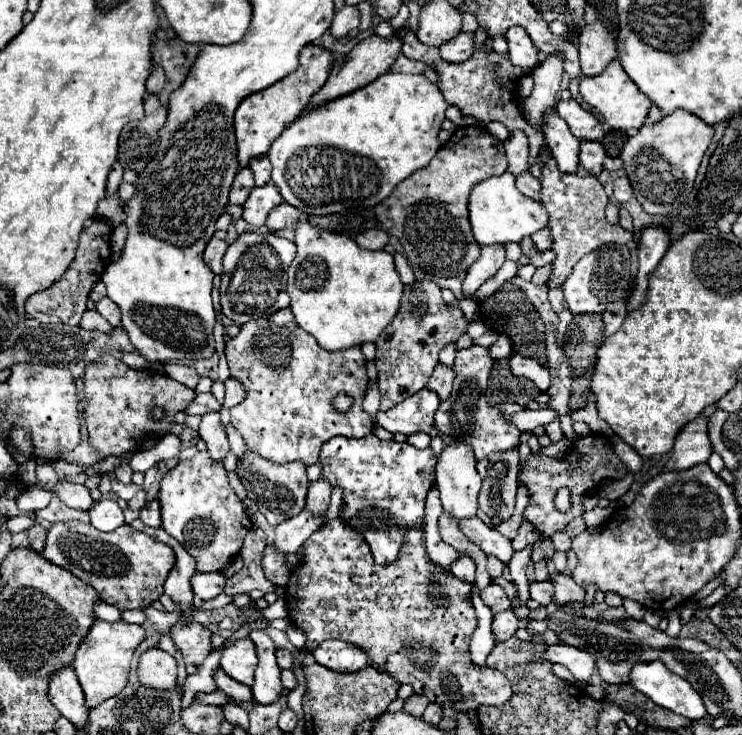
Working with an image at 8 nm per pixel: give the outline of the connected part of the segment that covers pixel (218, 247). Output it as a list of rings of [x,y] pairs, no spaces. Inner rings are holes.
[[[212,237],[210,243],[206,245],[204,263],[212,269],[214,275],[220,275],[220,273],[222,273],[222,257],[224,257],[224,253],[226,253],[226,247],[228,247],[228,245],[226,245],[224,241],[216,239],[216,237]]]

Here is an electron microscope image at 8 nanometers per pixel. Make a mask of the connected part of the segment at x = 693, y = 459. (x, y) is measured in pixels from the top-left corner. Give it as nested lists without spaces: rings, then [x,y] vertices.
[[[700,415],[698,419],[690,421],[676,437],[666,469],[668,471],[690,469],[694,465],[706,463],[710,453],[712,453],[712,443],[708,437],[708,419]]]

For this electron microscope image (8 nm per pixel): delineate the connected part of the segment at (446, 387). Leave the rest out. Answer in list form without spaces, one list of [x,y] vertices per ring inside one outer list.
[[[438,363],[426,387],[428,387],[428,389],[434,389],[434,391],[440,395],[440,399],[446,399],[446,397],[450,397],[450,393],[452,393],[452,381],[454,381],[454,371],[452,371],[452,367]]]

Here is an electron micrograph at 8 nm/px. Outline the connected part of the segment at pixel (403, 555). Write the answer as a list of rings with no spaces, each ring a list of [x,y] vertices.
[[[330,519],[322,529],[312,533],[302,545],[302,563],[292,569],[292,579],[286,585],[284,599],[290,609],[290,619],[308,637],[306,647],[316,649],[326,639],[342,639],[366,651],[368,663],[406,683],[418,695],[426,695],[440,707],[456,711],[474,711],[482,705],[500,707],[512,695],[511,685],[503,673],[494,669],[476,669],[470,659],[470,639],[478,627],[478,617],[472,607],[472,583],[460,581],[440,565],[430,561],[420,529],[408,529],[398,559],[390,565],[376,565],[370,557],[370,547],[364,537],[346,525],[346,521]]]

